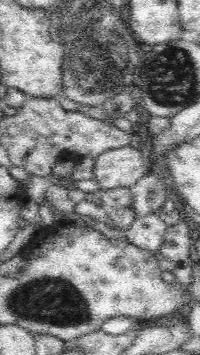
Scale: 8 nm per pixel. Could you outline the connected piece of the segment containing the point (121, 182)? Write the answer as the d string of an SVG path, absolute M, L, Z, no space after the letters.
M130 144L102 152L95 160L93 178L101 190L106 190L132 186L148 172L142 152Z

